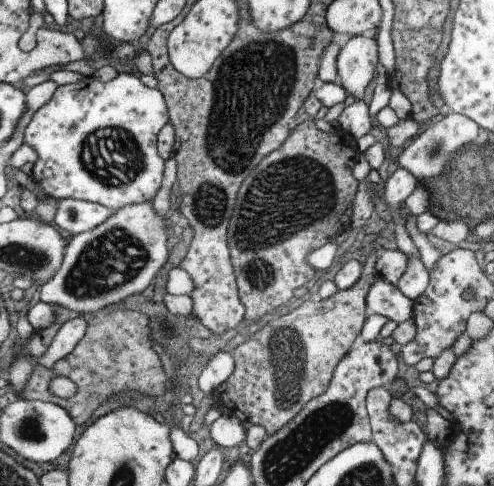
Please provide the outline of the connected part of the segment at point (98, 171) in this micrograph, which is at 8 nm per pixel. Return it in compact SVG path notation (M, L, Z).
M121 69L118 77L108 82L86 76L78 83L60 85L26 127L24 143L38 154L31 177L54 200L86 199L112 210L122 205L148 203L156 197L164 177L165 161L156 151L156 141L166 123L169 114L162 93L146 87L133 69Z

